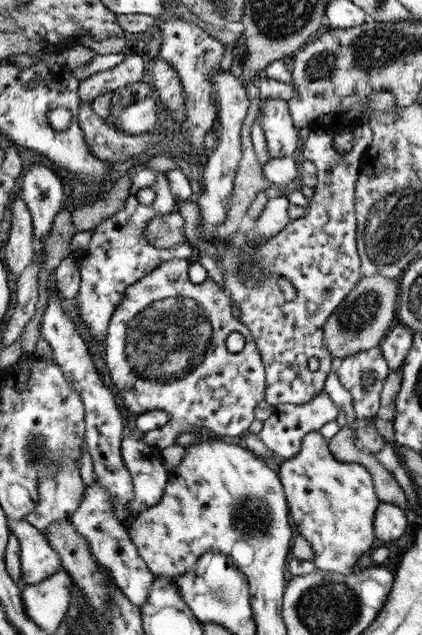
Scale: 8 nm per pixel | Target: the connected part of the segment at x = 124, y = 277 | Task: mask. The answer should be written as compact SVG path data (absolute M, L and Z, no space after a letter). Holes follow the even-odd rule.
M128 164L126 174L130 174L132 182L132 194L128 196L124 206L117 214L104 219L98 227L94 228L90 246L83 258L78 258L79 269L81 270L80 290L74 299L78 305L80 316L84 324L88 326L92 334L92 346L96 346L106 337L107 329L113 312L122 298L128 286L136 284L139 278L145 277L158 266L164 266L165 262L172 259L190 258L192 249L187 238L181 241L174 248L156 248L146 240L146 226L156 216L166 216L172 212L178 212L178 202L172 197L170 184L166 173L152 171L146 164ZM150 188L156 193L152 205L144 205L138 201L137 193L141 189Z

